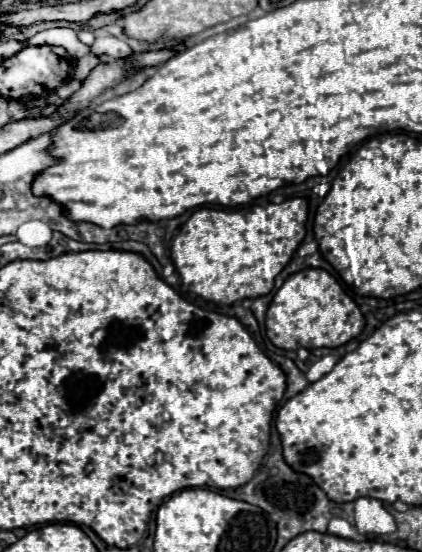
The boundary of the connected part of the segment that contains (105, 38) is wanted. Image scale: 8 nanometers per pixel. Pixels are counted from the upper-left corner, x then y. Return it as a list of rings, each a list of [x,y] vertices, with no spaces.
[[[97,35],[91,51],[97,55],[109,55],[109,57],[123,57],[123,53],[133,53],[123,39],[117,39],[113,35]]]

